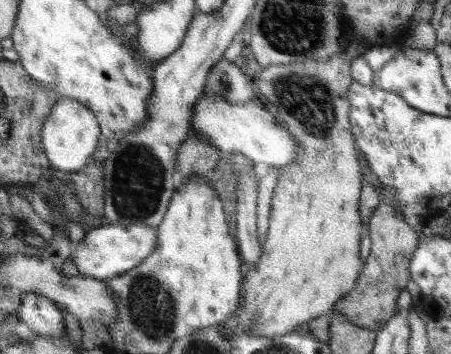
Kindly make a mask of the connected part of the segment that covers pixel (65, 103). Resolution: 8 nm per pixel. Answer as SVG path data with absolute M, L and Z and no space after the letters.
M62 96L54 105L42 129L42 145L45 147L47 157L50 157L52 167L72 173L88 163L90 155L95 153L101 140L101 126L94 110L67 96Z

